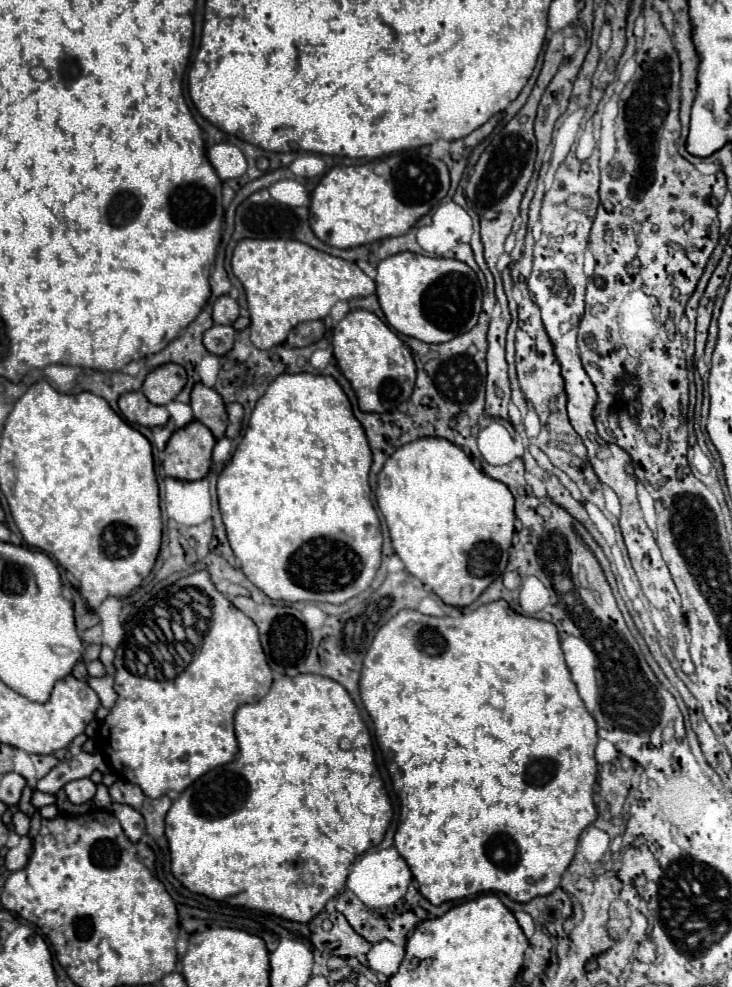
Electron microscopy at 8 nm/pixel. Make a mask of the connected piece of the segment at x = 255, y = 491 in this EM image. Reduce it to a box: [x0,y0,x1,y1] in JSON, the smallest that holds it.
[218,374,382,604]

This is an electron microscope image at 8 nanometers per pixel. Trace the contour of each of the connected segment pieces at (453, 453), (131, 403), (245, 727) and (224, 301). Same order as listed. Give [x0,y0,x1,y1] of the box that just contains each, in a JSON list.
[[376,438,514,608],[118,392,170,426],[166,674,392,922],[212,296,238,324]]

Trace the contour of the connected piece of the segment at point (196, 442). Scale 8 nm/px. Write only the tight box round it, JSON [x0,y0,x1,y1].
[162,420,216,480]

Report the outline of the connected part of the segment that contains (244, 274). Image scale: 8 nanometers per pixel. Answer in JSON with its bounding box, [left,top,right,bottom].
[232,238,376,350]

